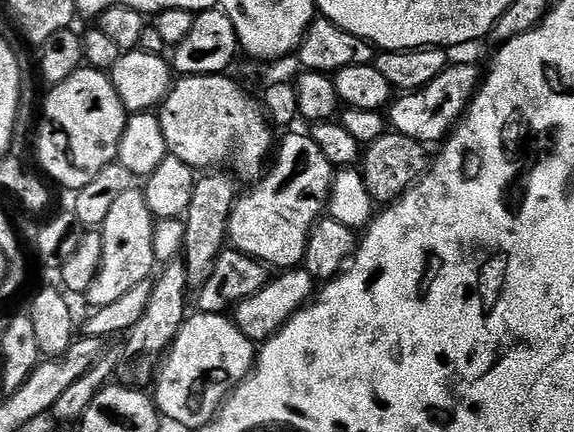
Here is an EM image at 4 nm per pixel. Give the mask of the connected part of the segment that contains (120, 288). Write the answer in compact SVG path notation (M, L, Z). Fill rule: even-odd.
M133 187L125 191L125 195L113 203L105 223L101 227L103 234L103 258L99 264L99 274L87 288L85 300L92 310L99 310L111 303L116 303L127 291L137 286L137 283L148 280L152 276L151 268L157 265L154 255L154 233L156 218L151 216L145 203L142 188Z

